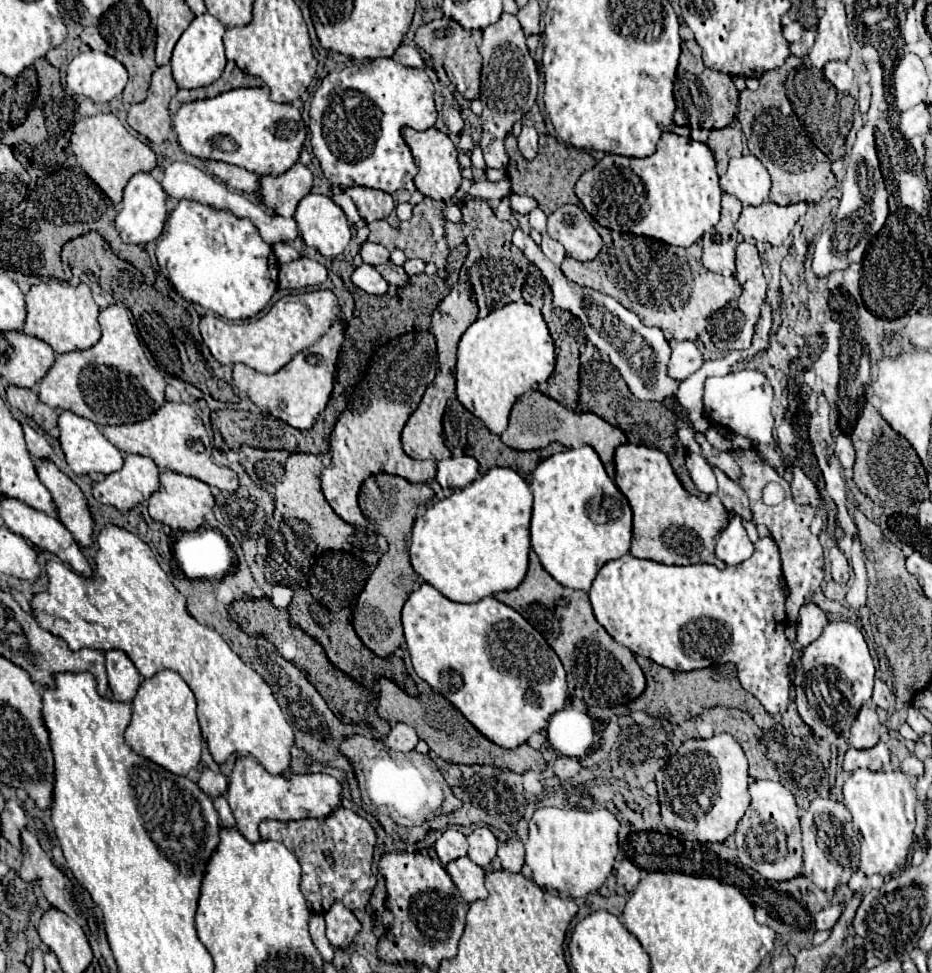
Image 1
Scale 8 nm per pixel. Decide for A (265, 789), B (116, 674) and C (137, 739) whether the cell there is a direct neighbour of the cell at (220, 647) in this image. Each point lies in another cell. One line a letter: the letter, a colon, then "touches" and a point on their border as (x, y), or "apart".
A: touches (262, 765)
B: touches (129, 658)
C: touches (188, 687)

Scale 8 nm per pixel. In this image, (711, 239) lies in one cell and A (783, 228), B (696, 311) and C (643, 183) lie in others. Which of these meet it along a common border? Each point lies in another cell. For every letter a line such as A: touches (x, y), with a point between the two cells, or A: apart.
A: touches (736, 222)
B: touches (709, 269)
C: touches (718, 220)

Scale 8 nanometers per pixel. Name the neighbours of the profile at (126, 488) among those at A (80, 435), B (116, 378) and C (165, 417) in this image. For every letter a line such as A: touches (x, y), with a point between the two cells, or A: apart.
A: touches (117, 469)
B: apart
C: touches (147, 456)

